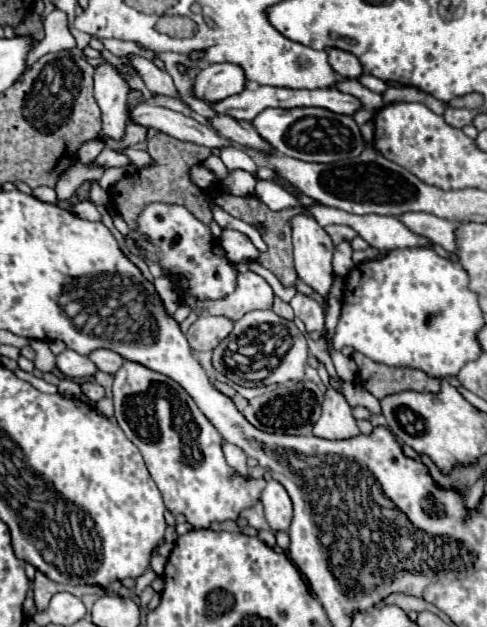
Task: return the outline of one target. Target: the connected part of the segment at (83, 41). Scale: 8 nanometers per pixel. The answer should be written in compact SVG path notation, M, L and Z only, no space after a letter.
M73 28L70 29L70 32L76 40L76 48L74 48L74 50L70 50L70 52L72 52L72 54L76 54L76 56L84 57L83 49L89 45L92 37L89 34Z

